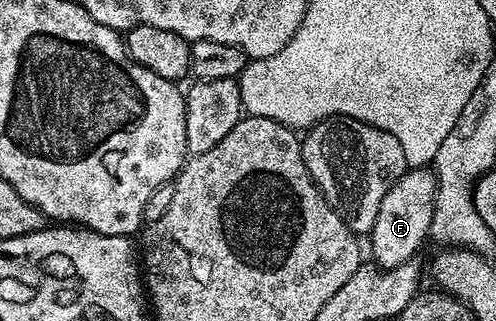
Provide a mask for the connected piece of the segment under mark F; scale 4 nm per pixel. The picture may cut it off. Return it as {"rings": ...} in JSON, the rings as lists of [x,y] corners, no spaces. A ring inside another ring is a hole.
{"rings":[[[409,168],[405,175],[383,196],[383,204],[379,204],[379,216],[375,216],[375,224],[371,231],[373,238],[373,258],[381,270],[390,270],[410,261],[413,254],[425,238],[430,237],[431,216],[437,195],[437,178],[429,168]]]}

